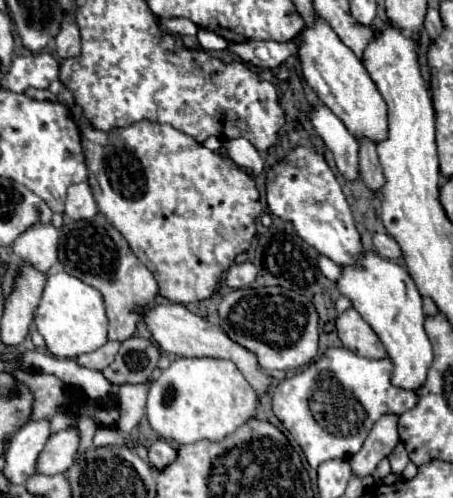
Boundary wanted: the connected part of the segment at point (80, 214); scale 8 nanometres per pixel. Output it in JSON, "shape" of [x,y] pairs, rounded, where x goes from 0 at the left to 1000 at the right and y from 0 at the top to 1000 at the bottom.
{"shape":[[[192,365],[152,373],[148,382],[148,406],[139,430],[161,438],[161,442],[183,442],[183,438],[205,438],[214,430],[214,406],[201,390],[201,378]]]}

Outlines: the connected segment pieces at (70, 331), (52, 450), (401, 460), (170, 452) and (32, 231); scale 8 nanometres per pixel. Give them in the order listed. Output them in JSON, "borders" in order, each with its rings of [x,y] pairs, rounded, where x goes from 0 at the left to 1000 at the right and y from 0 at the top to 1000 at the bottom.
{"borders":[[[[148,546],[113,550],[77,631],[77,655],[99,679],[104,703],[126,719],[161,723],[188,707],[210,707],[236,687],[241,643],[232,631],[227,594],[205,574],[152,554]]],[[[143,859],[143,863],[121,867],[104,884],[104,892],[86,916],[82,944],[104,956],[143,948],[166,924],[166,912],[174,900],[174,880],[179,876],[174,876],[170,859]]],[[[881,888],[881,892],[872,896],[872,904],[859,912],[859,928],[863,928],[863,948],[868,948],[868,952],[885,952],[890,940],[898,936],[903,916],[898,916],[898,904],[890,900],[885,888]]],[[[351,880],[351,884],[342,884],[333,896],[329,896],[329,928],[347,940],[347,944],[360,944],[364,936],[373,936],[382,924],[386,924],[386,916],[391,916],[391,904],[382,904],[373,892],[369,892],[369,884],[360,884],[360,880]]],[[[86,446],[77,454],[64,454],[29,486],[29,506],[68,526],[82,542],[104,546],[126,526],[126,482],[130,462],[117,450]]]]}

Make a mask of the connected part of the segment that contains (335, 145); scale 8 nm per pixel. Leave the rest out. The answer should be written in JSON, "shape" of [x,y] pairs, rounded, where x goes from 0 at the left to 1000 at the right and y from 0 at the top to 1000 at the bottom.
{"shape":[[[717,209],[687,213],[682,241],[687,241],[691,257],[700,261],[700,269],[713,277],[717,293],[735,305],[748,345],[766,361],[788,361],[792,357],[792,333],[788,333],[792,285],[788,285],[788,277],[762,257],[762,249]]]}

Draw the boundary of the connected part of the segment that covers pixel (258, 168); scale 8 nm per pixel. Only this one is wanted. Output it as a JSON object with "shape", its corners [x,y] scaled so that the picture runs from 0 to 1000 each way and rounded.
{"shape":[[[514,277],[514,281],[492,281],[492,297],[501,301],[506,317],[532,333],[532,337],[550,337],[558,349],[581,345],[581,321],[567,309],[563,293],[541,281],[541,277]]]}

